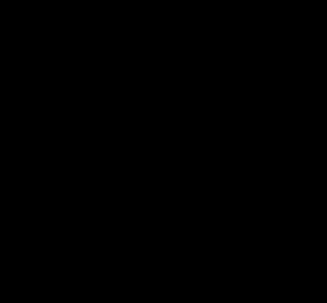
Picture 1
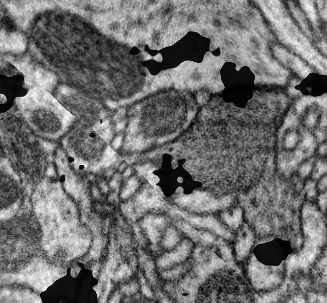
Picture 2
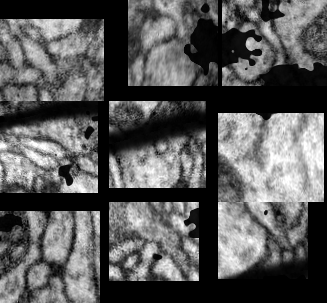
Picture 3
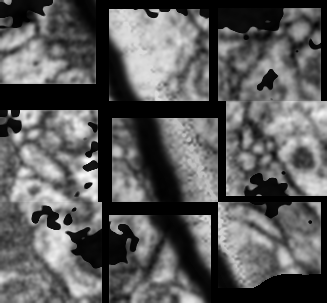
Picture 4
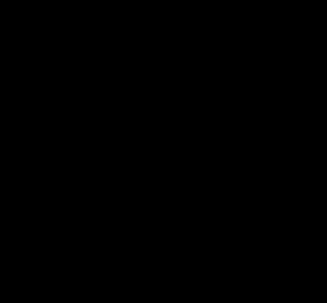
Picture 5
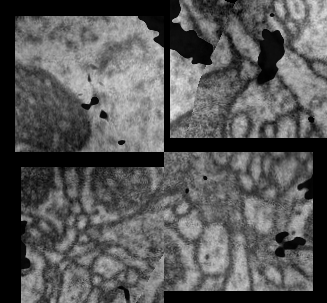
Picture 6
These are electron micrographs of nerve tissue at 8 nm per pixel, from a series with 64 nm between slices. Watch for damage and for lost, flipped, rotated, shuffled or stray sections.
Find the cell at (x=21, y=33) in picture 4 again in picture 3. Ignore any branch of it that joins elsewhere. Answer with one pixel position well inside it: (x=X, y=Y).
(x=156, y=28)

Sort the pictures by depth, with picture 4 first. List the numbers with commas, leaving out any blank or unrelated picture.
4, 2, 6, 3

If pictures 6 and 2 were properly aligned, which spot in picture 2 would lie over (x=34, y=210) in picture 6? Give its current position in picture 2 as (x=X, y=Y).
(x=90, y=165)

